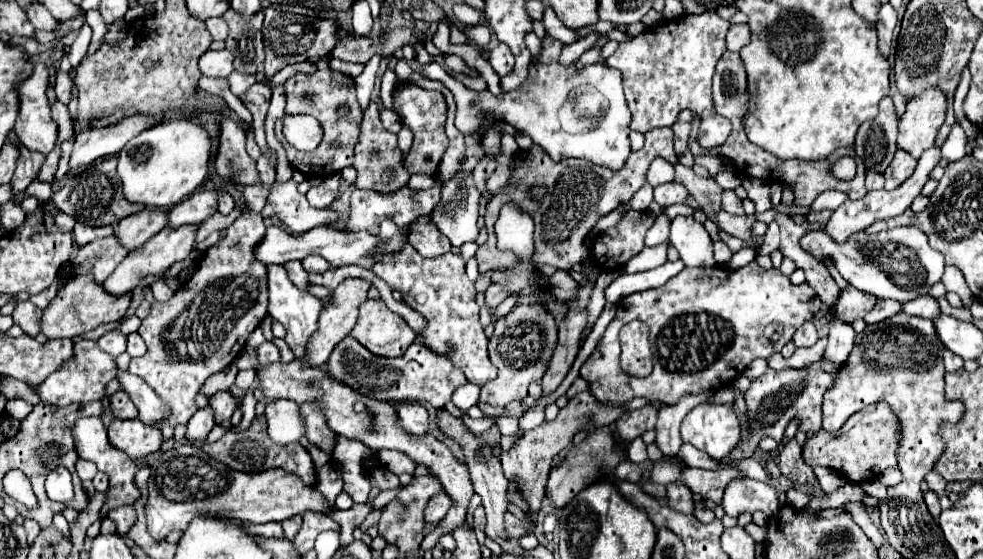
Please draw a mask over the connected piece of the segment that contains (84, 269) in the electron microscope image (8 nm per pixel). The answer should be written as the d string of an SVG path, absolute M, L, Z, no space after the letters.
M105 237L81 247L71 261L73 275L93 275L95 283L103 283L113 269L123 261L127 251L117 243L117 239Z

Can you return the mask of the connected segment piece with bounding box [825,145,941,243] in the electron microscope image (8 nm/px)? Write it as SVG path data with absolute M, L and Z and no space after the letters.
M933 145L933 147L929 147L929 149L921 155L921 159L919 159L919 163L917 163L917 169L915 169L915 173L911 175L911 179L907 179L907 181L905 181L903 185L899 185L897 189L893 189L893 191L885 191L885 189L881 189L881 191L871 191L871 193L867 193L863 199L845 201L837 211L833 211L829 223L825 225L825 233L831 235L831 239L835 239L837 243L845 243L855 231L861 231L861 229L865 229L867 225L871 225L871 223L875 223L875 221L901 215L901 213L913 203L913 199L915 199L917 195L921 195L921 189L923 189L923 185L927 183L929 173L933 171L933 167L939 165L939 159L941 159L941 147Z

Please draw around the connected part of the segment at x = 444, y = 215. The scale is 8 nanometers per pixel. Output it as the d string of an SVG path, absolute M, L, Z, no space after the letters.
M459 169L459 173L443 185L441 195L439 207L431 213L433 223L455 247L475 241L479 233L477 207L481 193L475 189L473 177L463 177L463 171Z

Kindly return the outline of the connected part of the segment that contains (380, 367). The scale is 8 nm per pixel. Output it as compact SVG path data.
M347 335L331 353L327 361L327 371L335 375L339 383L349 385L357 393L377 399L377 401L393 401L393 403L429 403L435 409L441 409L449 399L455 387L467 383L465 375L459 373L457 367L453 367L451 359L443 359L443 355L435 355L429 347L423 347L423 343L413 343L403 357L377 357L367 347L363 347L355 337Z

